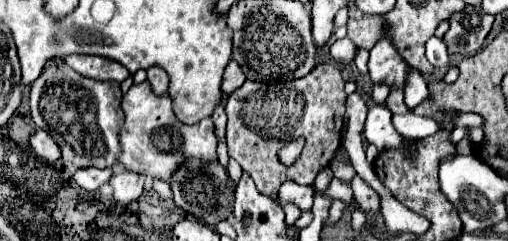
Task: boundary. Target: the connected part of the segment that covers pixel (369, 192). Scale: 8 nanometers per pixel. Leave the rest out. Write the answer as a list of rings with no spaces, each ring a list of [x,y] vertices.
[[[358,175],[352,179],[352,191],[354,191],[354,199],[356,199],[358,207],[364,213],[376,215],[380,211],[380,195]]]

